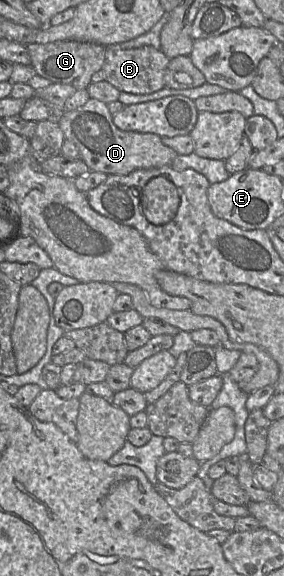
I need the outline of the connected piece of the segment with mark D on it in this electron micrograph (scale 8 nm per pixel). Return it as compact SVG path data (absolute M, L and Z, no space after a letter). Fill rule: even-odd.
M90 98L76 110L65 111L58 125L65 139L75 144L81 159L92 172L127 175L137 169L170 166L178 155L172 148L164 145L157 134L120 130L113 122L113 115L107 104L94 98Z

